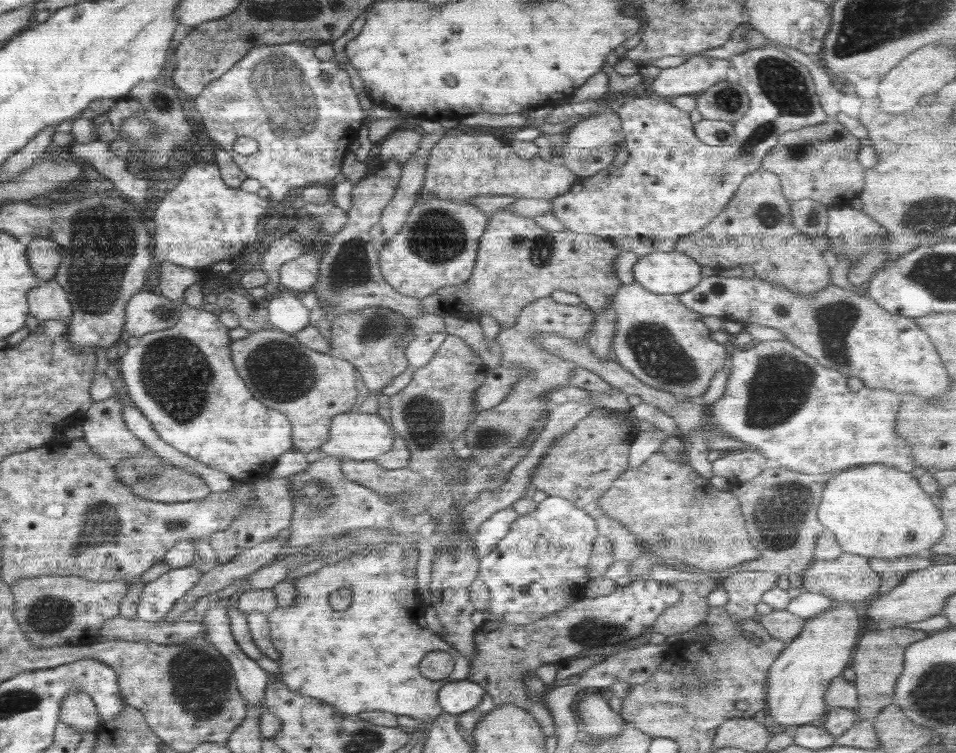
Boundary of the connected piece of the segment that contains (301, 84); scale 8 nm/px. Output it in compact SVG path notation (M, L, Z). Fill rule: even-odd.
M289 42L281 45L256 45L236 62L233 68L227 70L220 76L220 78L209 82L202 89L202 92L194 99L196 110L198 110L198 114L201 116L201 122L204 124L206 134L214 140L216 144L220 144L224 151L230 152L230 156L233 158L237 170L242 170L247 178L258 180L261 186L268 189L272 200L277 200L283 203L288 203L293 194L301 191L305 187L312 185L332 185L333 182L336 181L336 178L341 174L343 160L348 152L350 152L349 146L359 137L359 130L365 120L364 113L358 102L357 91L351 86L350 75L344 69L339 68L336 60L318 59L314 55L314 50L314 47L304 46L304 44L300 44L300 42ZM322 74L328 74L328 76L330 76L330 81L324 81L321 77ZM243 135L253 138L254 142L258 142L257 153L243 157L232 149L234 141L237 138L242 138Z

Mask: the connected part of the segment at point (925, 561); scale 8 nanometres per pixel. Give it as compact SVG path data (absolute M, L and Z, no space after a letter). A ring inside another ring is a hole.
M906 556L895 559L868 558L869 565L880 577L878 594L889 593L895 586L898 586L908 573L916 572L932 566L928 556Z

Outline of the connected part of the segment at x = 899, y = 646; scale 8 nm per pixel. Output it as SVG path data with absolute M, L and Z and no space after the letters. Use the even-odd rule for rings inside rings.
M890 628L890 630L876 629L865 633L851 655L850 666L857 678L854 683L858 696L857 720L868 720L878 714L895 701L893 698L897 680L904 668L904 650L913 642L926 638L928 632L910 630L910 628Z

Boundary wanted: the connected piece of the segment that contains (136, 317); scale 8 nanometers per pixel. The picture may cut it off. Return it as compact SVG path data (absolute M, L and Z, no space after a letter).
M152 290L142 291L129 301L126 308L127 337L142 337L154 331L169 329L181 315L179 304L157 295Z

